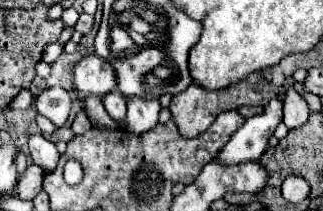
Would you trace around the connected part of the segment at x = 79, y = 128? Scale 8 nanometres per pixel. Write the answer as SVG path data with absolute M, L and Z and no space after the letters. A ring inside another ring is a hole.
M79 111L79 115L75 117L75 121L73 121L73 125L71 125L71 131L73 131L75 135L83 135L83 133L87 133L89 129L91 129L91 123L89 123L87 115L85 115L83 111Z

